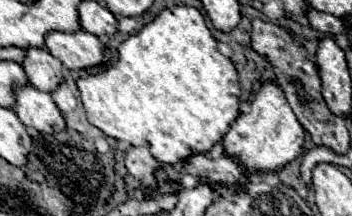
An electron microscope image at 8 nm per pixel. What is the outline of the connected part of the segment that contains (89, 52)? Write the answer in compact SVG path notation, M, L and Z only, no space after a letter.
M79 30L75 34L49 32L45 36L45 46L69 70L93 68L93 66L105 64L111 58L111 54L107 52L107 46L97 36L85 30Z

